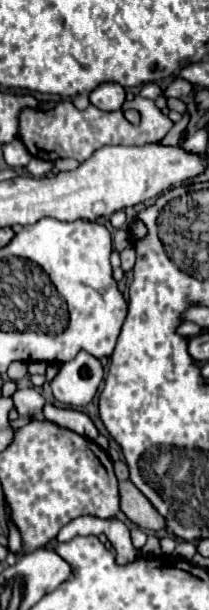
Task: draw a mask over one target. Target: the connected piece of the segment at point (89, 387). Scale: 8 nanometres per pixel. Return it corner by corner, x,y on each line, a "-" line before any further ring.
79,352
71,362
61,364
59,374
51,382
51,390
55,400
61,404
85,406
93,400
101,380
101,362
87,352

